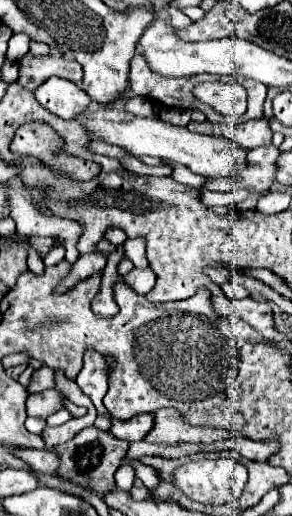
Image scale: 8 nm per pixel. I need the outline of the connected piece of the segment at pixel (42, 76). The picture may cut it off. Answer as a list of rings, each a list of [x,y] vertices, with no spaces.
[[[25,54],[17,64],[19,64],[17,84],[21,84],[23,88],[31,92],[51,76],[67,78],[75,84],[81,84],[83,78],[83,68],[75,60],[67,60],[63,56]]]

